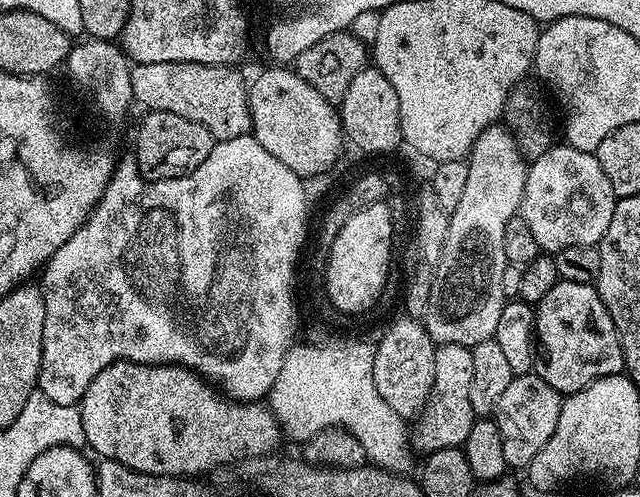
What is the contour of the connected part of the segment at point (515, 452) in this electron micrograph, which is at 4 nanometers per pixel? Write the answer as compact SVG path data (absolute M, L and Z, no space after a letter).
M535 372L513 376L510 387L506 387L502 399L498 399L494 414L496 426L502 435L502 451L506 454L506 463L513 470L523 470L534 459L534 455L538 455L538 451L542 451L542 447L550 443L550 435L554 435L554 427L558 427L561 400L561 393L554 387L550 387L550 383L546 383L544 378Z

